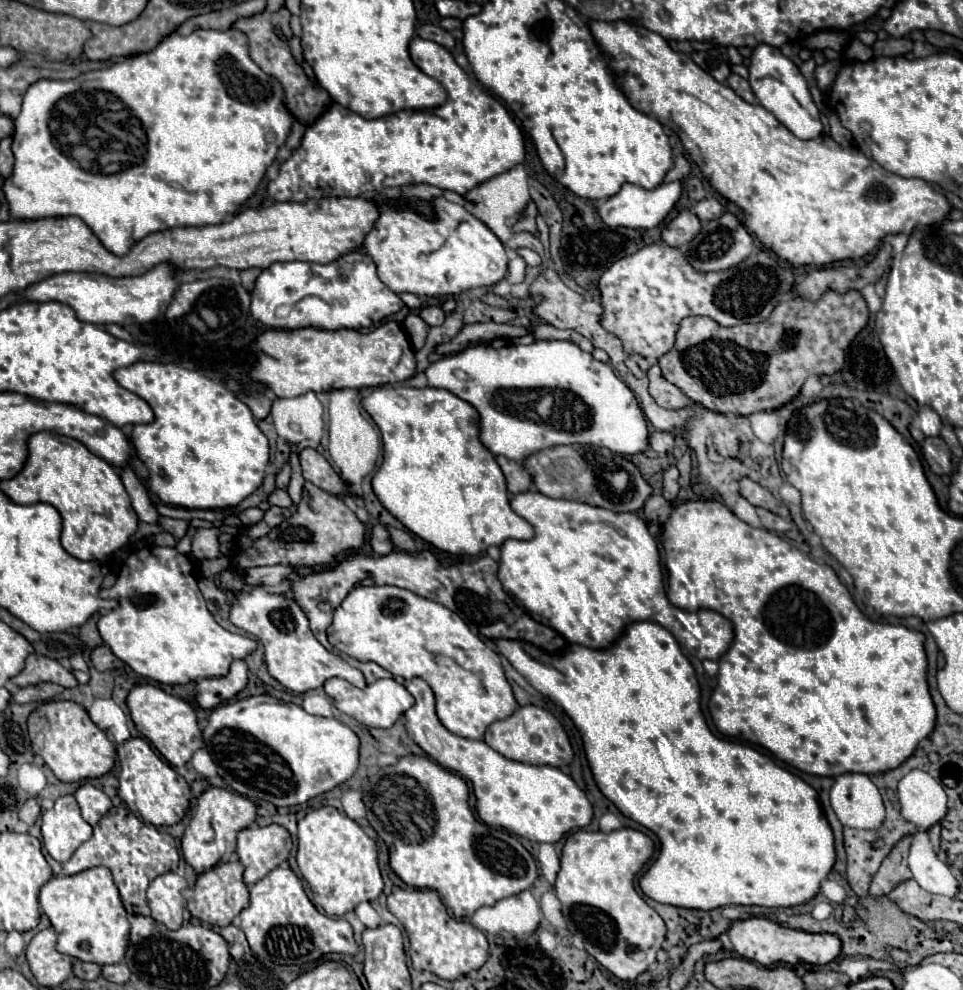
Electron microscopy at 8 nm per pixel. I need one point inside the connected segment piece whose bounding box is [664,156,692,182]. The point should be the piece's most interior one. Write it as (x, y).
(682, 169)

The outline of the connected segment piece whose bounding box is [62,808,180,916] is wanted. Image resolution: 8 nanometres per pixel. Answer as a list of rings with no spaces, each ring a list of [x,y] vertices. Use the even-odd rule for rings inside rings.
[[[112,808],[94,828],[92,838],[84,842],[64,864],[62,874],[72,876],[94,866],[106,866],[114,876],[114,884],[120,890],[126,912],[150,916],[150,908],[146,904],[148,884],[164,872],[176,872],[178,862],[180,854],[170,834],[164,834],[156,826],[142,822],[128,808]]]

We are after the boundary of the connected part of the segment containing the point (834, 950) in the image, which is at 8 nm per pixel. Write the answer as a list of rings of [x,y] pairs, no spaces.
[[[748,918],[748,920],[736,920],[728,928],[728,936],[732,942],[732,950],[740,954],[746,960],[760,962],[762,966],[772,964],[828,964],[832,962],[842,948],[840,938],[834,934],[810,934],[804,930],[792,930],[786,926],[780,926],[766,918]]]

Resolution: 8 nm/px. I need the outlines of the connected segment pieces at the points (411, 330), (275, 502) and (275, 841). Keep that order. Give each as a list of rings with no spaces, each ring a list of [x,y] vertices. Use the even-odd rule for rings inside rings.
[[[408,314],[406,320],[404,320],[404,328],[410,334],[414,350],[420,350],[424,346],[426,334],[428,334],[428,328],[426,328],[424,320],[418,314]]]
[[[274,490],[274,492],[268,496],[268,502],[270,502],[272,506],[280,506],[280,508],[292,506],[292,500],[290,500],[288,492],[284,492],[284,490]]]
[[[248,826],[238,832],[236,854],[244,864],[244,882],[254,884],[264,878],[270,870],[278,868],[288,860],[292,850],[290,832],[284,826]]]

